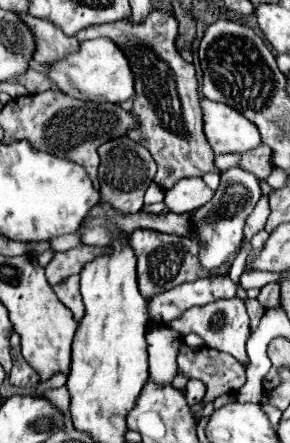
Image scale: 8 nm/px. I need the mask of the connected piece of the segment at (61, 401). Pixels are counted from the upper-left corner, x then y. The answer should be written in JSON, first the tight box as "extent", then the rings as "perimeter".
{"extent":[44,387,70,413],"perimeter":[[[60,387],[60,389],[50,389],[44,393],[46,399],[52,399],[54,407],[58,407],[62,413],[68,413],[68,407],[70,407],[70,397],[68,397],[68,391],[66,387]]]}

